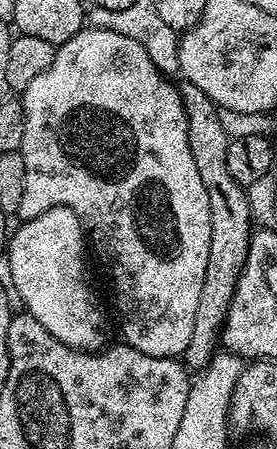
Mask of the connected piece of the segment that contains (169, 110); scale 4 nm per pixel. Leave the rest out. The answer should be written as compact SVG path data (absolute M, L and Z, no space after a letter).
M86 25L76 33L76 37L61 44L55 50L54 60L48 65L48 69L44 69L44 73L40 73L20 95L24 113L24 141L21 150L24 157L24 193L20 196L16 212L17 218L25 221L40 217L40 213L53 207L72 209L72 213L76 213L76 217L82 222L89 250L94 250L95 257L102 262L102 267L118 294L114 303L118 306L118 319L122 322L121 338L129 346L140 349L140 353L165 359L180 357L192 337L192 321L196 321L196 304L200 301L200 289L204 289L204 273L208 269L208 245L212 241L208 189L204 189L204 181L200 181L196 161L192 161L192 149L188 149L188 129L181 90L177 86L173 87L169 81L171 80L158 70L140 44L130 37L113 32L112 29Z

